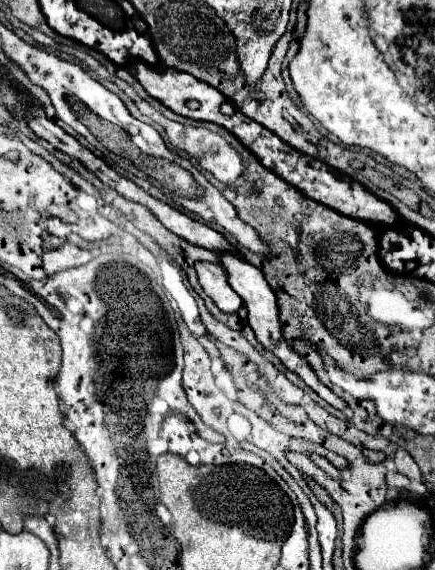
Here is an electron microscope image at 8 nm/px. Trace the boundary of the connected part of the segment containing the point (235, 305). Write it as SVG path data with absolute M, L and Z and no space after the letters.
M195 262L195 270L199 276L199 284L205 290L205 294L217 304L221 312L237 312L241 308L241 298L237 292L229 286L227 276L219 264L211 262Z

